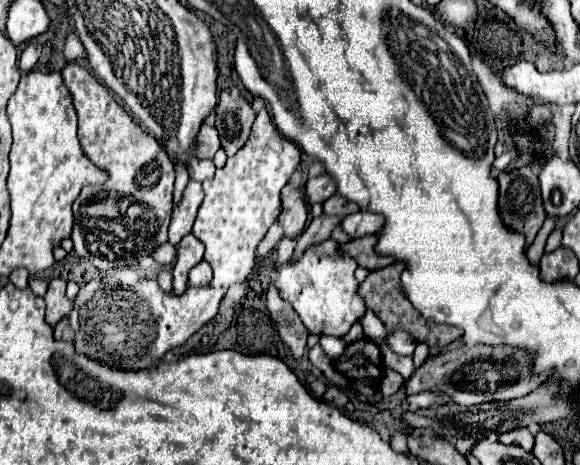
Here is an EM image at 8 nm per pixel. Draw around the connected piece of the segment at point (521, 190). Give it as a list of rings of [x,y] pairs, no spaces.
[[[530,168],[498,174],[498,212],[500,212],[502,224],[508,230],[520,232],[526,236],[526,248],[528,248],[534,236],[538,234],[538,230],[542,228],[542,222],[546,220],[546,212],[542,208],[542,198],[540,198],[538,176],[530,172]]]

